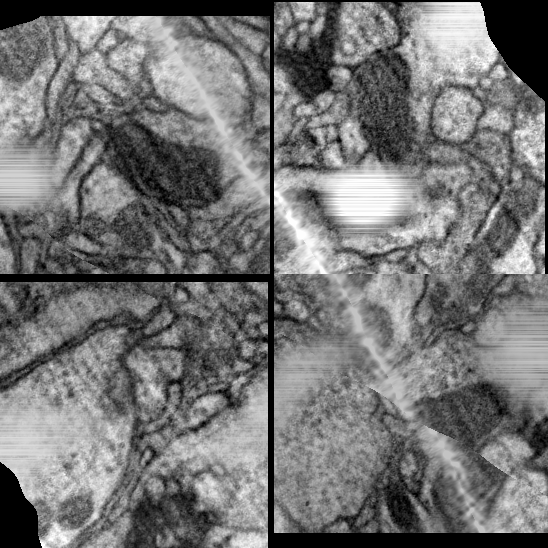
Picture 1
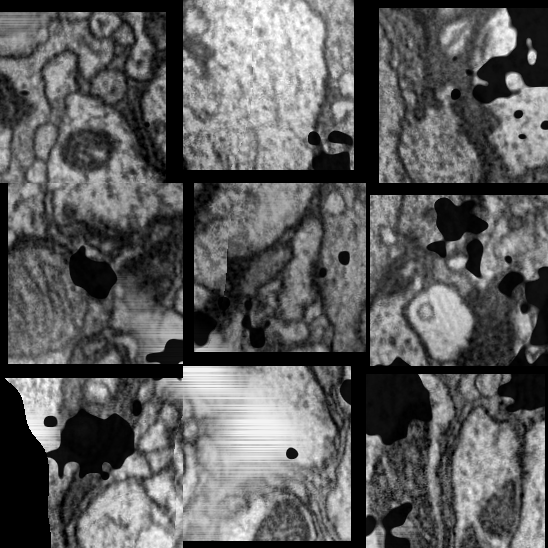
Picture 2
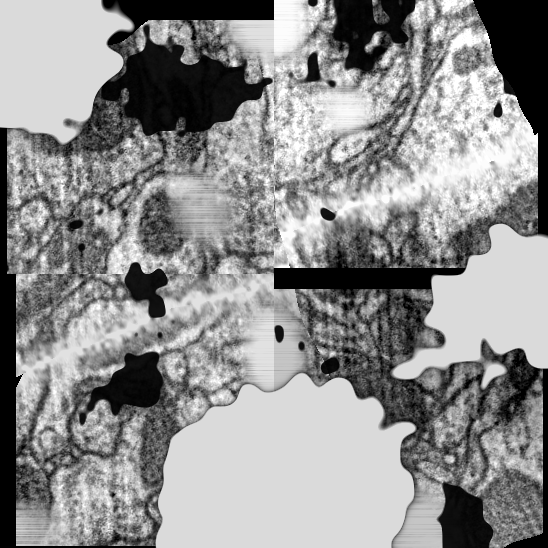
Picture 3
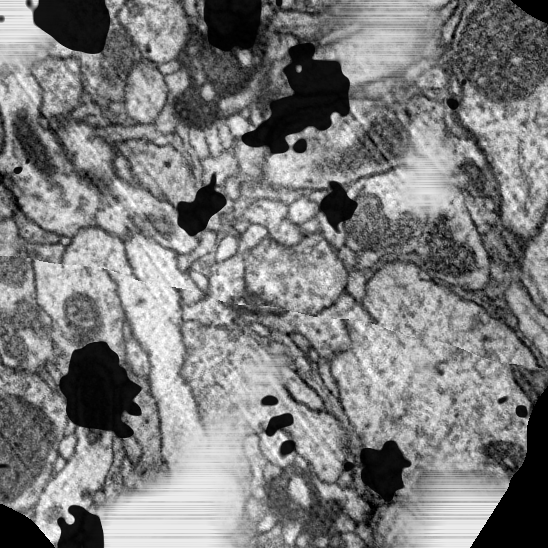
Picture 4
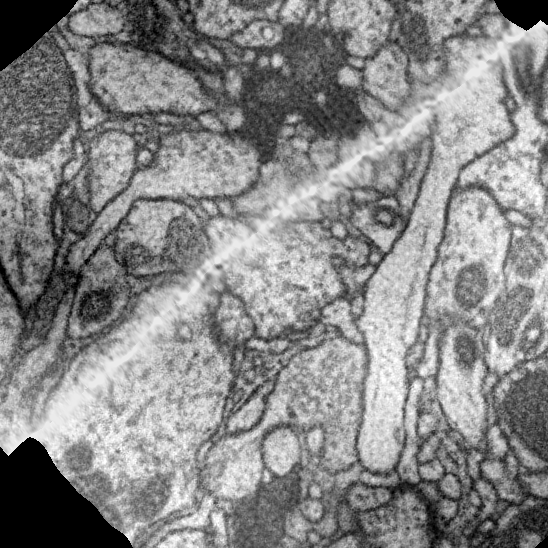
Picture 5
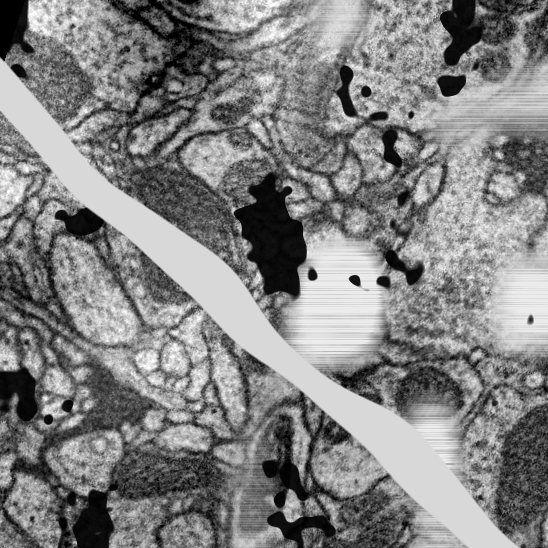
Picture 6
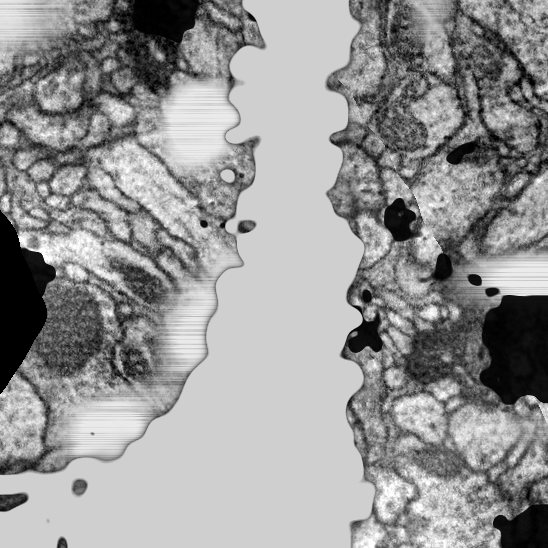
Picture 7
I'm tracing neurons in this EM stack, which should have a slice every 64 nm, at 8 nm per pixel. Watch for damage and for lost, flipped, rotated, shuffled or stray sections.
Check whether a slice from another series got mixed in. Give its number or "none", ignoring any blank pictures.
2

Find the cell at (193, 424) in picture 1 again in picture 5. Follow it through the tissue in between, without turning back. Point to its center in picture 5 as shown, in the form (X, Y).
(242, 419)

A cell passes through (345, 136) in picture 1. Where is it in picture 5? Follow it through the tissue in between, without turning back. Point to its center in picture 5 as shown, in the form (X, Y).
(384, 73)

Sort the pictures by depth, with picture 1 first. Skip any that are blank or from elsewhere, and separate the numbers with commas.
1, 6, 3, 4, 7, 5

